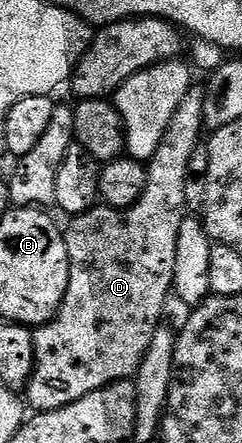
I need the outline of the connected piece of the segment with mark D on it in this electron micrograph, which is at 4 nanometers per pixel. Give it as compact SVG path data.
M194 84L187 96L183 96L179 108L175 108L175 116L171 116L171 124L167 124L167 132L163 132L161 146L155 156L148 159L145 191L134 206L125 210L94 208L68 219L69 227L66 225L63 233L71 264L71 280L57 315L45 326L33 330L35 368L23 391L30 411L58 410L104 386L132 379L136 374L147 347L151 345L151 336L155 336L158 326L162 325L165 301L171 298L175 244L179 244L181 221L187 217L185 181L193 153L202 145L205 130L204 99L204 85Z

